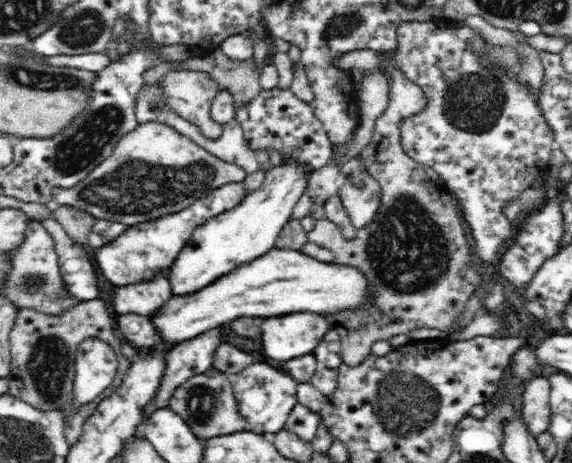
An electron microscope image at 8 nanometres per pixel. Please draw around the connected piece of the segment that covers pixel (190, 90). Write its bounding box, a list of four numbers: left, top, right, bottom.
[158,71,222,138]

